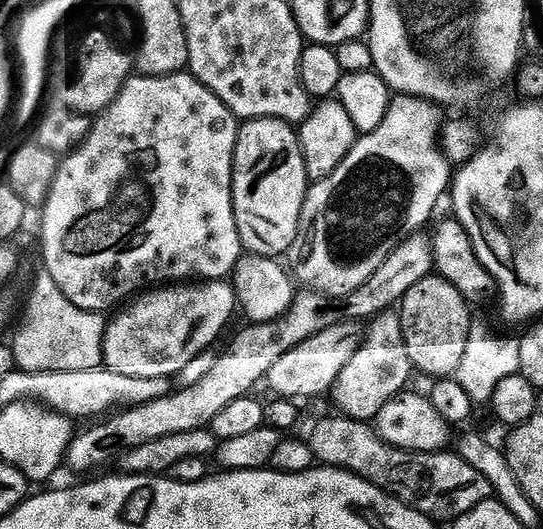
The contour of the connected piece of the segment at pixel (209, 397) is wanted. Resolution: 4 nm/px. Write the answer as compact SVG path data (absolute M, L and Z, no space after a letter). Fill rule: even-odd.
M308 291L293 296L292 305L284 314L284 325L280 325L280 333L276 329L258 329L256 333L245 333L242 328L235 334L228 350L221 357L213 360L210 371L198 379L198 383L177 388L150 402L140 405L121 408L103 419L97 420L97 425L84 429L73 436L64 453L63 468L72 473L88 473L91 469L100 469L103 465L114 462L121 455L132 449L140 448L143 444L162 439L168 435L181 435L182 432L195 429L207 429L212 424L214 415L222 411L234 399L242 399L249 396L255 387L263 380L270 367L286 355L298 343L310 339L315 333L320 333L320 321L328 317L328 308L324 306L329 302L323 296L316 301L308 301ZM320 305L320 309L316 309ZM112 416L113 417L110 417ZM105 420L105 421L104 421Z

